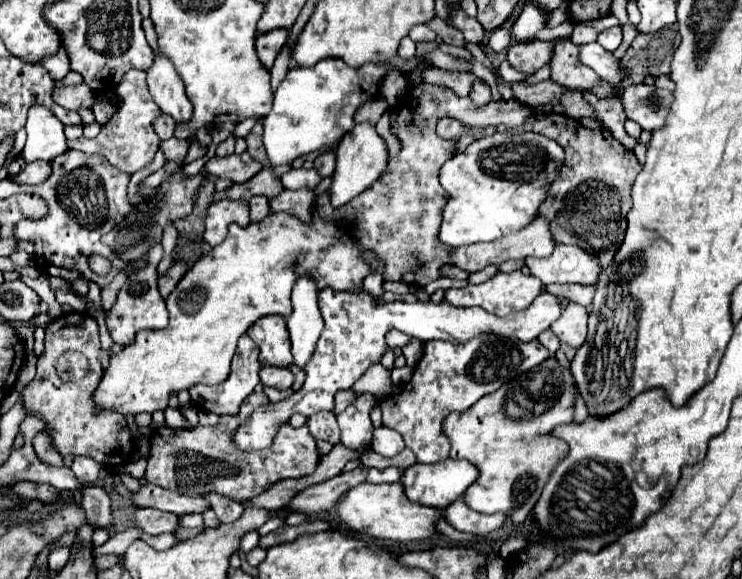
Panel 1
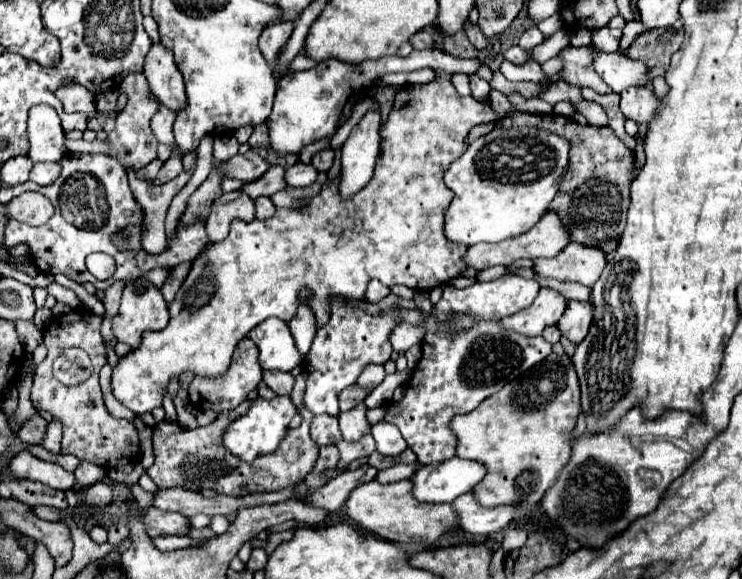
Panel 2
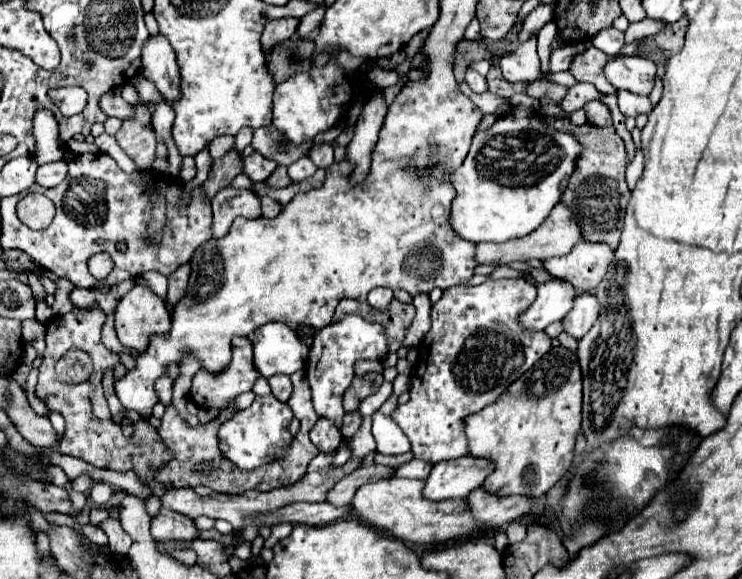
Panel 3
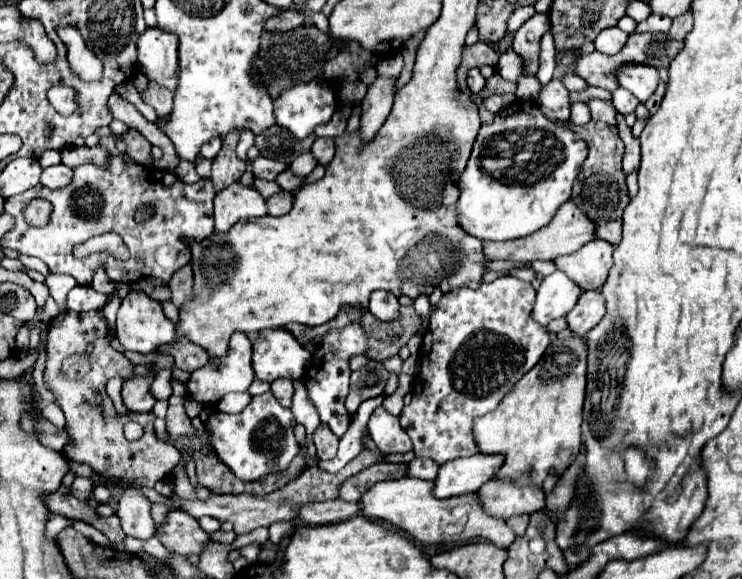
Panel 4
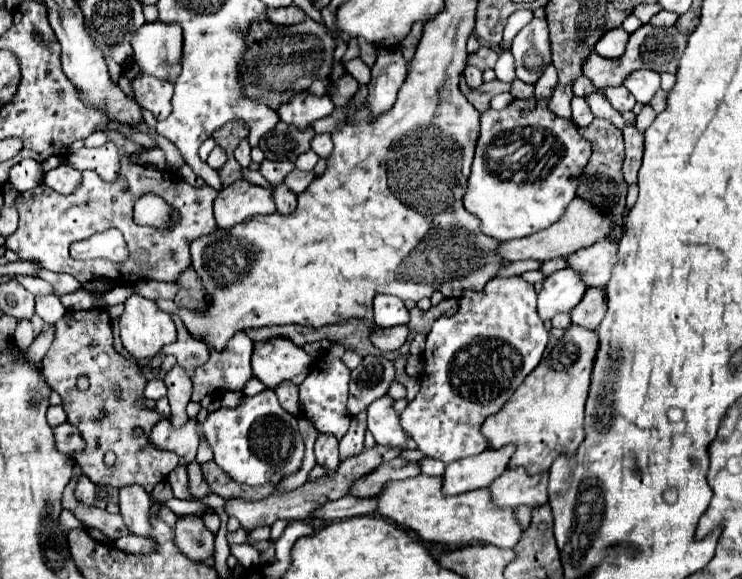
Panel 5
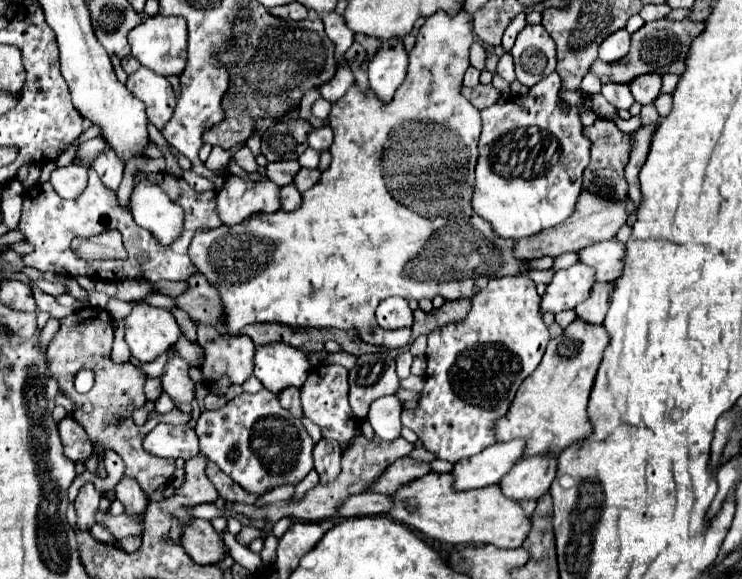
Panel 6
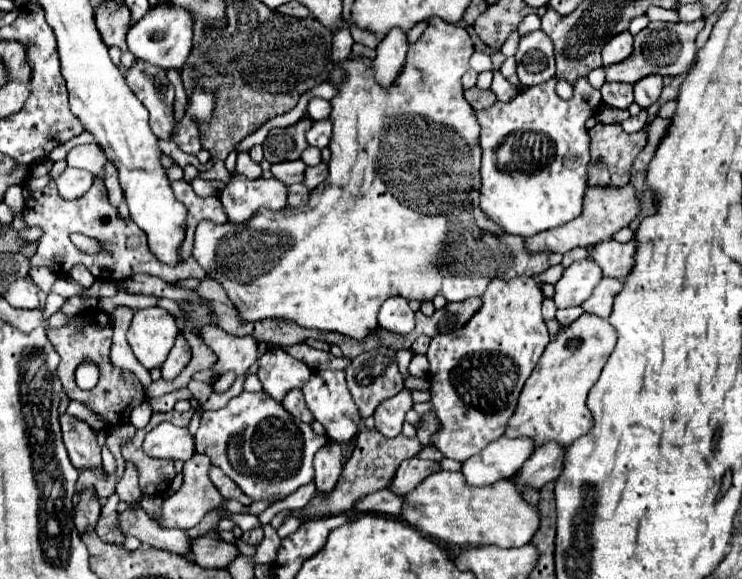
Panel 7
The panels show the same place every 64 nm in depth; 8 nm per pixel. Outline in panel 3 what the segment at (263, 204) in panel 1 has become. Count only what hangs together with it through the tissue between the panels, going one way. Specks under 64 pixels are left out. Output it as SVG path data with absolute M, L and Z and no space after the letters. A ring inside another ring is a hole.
M262 198L262 216L264 218L274 218L274 216L278 216L282 212L282 204L280 202L276 202L276 200L272 200L272 198Z

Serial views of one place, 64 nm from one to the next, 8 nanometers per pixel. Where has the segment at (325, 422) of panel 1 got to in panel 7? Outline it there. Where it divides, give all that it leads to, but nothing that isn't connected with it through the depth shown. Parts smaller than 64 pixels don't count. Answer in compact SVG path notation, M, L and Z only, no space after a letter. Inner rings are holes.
M330 442L328 446L320 448L314 456L314 468L316 468L316 492L326 494L332 492L334 484L340 478L342 472L342 450L336 442Z

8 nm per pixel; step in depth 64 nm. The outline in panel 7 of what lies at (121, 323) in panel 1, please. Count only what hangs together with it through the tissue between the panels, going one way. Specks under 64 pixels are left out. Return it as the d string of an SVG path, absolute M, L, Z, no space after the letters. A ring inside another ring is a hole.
M154 306L138 310L134 314L132 324L126 332L126 340L138 362L144 368L152 370L160 368L166 362L166 356L174 346L176 334L178 326L174 318L166 310Z

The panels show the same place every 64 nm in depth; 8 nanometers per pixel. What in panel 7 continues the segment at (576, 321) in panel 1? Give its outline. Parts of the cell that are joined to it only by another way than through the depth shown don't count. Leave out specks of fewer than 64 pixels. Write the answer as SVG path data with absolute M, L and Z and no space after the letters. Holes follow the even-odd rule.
M602 278L600 284L594 288L592 296L582 304L582 308L590 314L608 318L612 312L612 300L618 292L622 292L624 280L614 280L614 278Z

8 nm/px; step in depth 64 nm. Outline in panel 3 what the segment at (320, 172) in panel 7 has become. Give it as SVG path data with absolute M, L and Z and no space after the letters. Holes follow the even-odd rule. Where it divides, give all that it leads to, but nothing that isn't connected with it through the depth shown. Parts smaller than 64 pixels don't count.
M278 166L276 172L274 172L266 182L268 182L270 186L276 186L276 188L286 188L286 186L292 184L292 180L290 180L290 176L288 176L288 172L286 172L284 166Z

